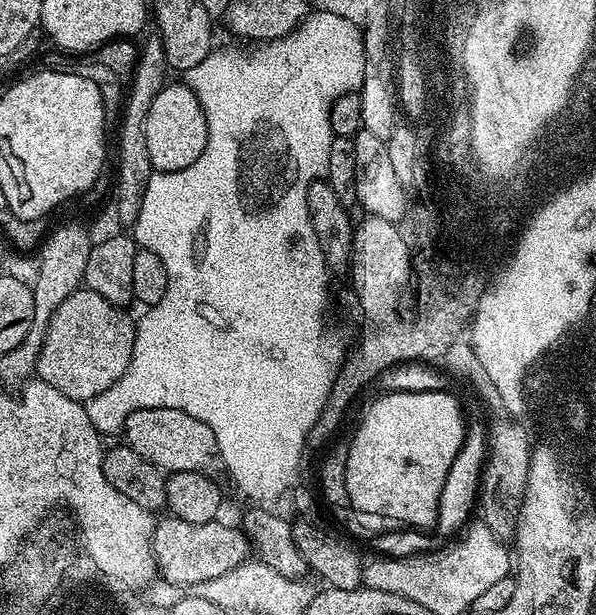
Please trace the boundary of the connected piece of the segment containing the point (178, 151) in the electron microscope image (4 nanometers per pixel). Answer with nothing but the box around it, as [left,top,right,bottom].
[144,82,208,171]

